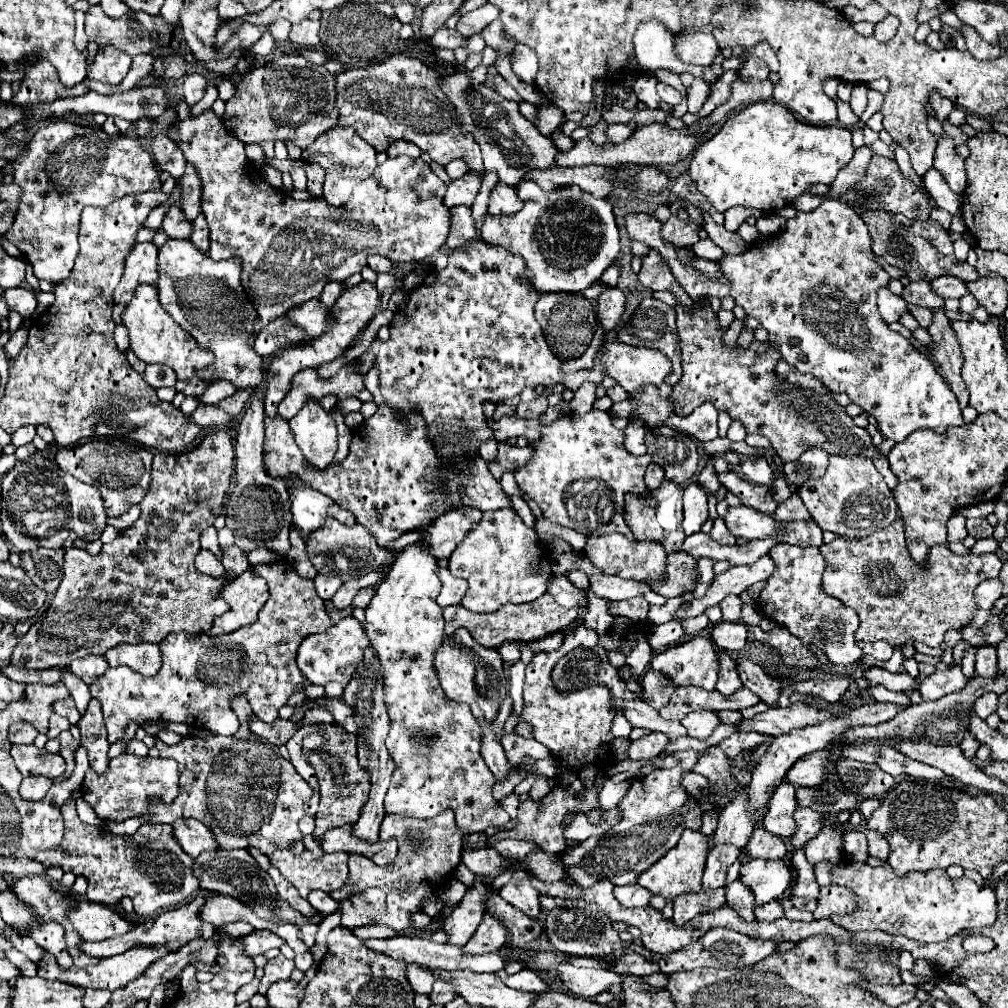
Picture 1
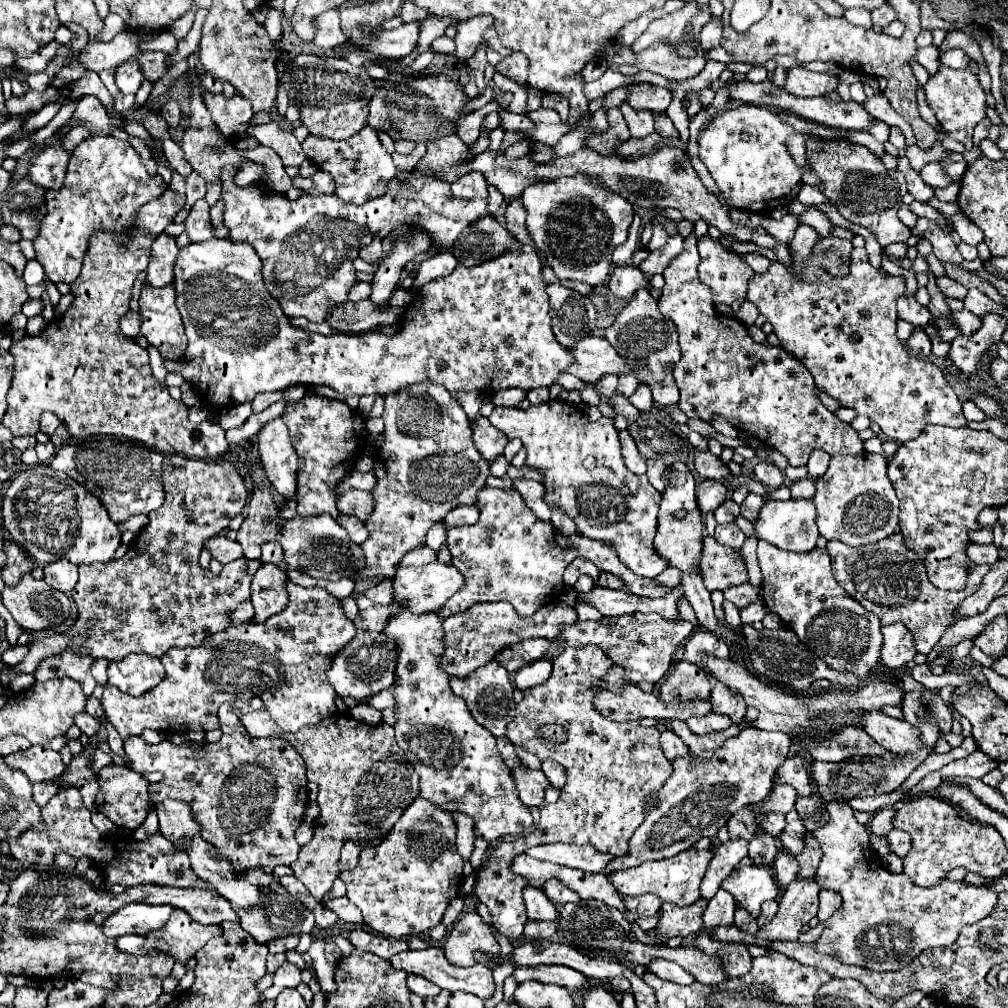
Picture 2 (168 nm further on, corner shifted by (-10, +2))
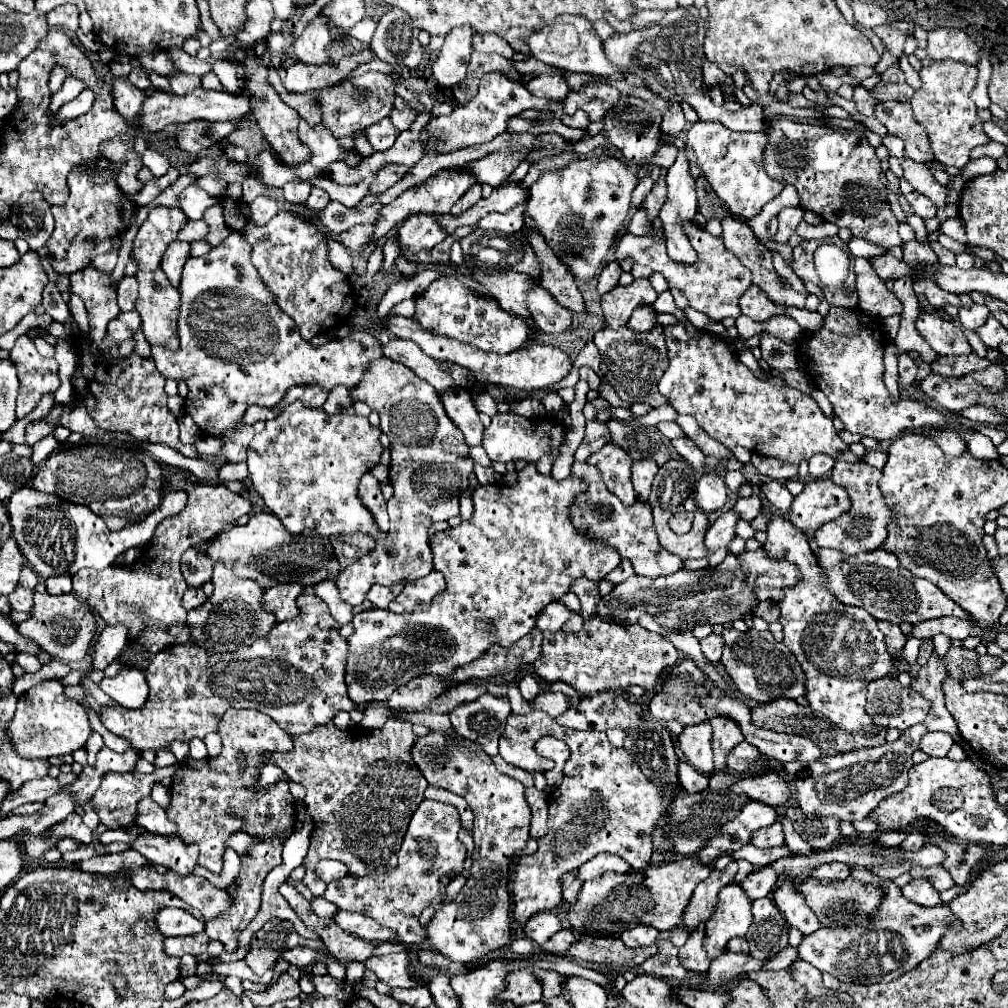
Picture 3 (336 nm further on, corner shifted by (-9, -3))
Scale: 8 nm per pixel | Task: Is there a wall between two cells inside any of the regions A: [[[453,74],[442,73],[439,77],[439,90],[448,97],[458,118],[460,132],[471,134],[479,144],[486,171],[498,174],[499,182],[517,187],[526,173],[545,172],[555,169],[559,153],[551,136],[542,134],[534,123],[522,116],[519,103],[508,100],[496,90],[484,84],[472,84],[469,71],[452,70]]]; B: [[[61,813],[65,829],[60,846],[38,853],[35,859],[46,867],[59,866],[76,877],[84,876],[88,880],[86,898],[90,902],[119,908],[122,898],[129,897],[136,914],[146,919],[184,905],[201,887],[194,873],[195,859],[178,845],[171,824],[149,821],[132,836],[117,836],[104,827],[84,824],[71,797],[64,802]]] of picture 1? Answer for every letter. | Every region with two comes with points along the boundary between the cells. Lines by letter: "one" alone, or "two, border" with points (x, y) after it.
A: one
B: one

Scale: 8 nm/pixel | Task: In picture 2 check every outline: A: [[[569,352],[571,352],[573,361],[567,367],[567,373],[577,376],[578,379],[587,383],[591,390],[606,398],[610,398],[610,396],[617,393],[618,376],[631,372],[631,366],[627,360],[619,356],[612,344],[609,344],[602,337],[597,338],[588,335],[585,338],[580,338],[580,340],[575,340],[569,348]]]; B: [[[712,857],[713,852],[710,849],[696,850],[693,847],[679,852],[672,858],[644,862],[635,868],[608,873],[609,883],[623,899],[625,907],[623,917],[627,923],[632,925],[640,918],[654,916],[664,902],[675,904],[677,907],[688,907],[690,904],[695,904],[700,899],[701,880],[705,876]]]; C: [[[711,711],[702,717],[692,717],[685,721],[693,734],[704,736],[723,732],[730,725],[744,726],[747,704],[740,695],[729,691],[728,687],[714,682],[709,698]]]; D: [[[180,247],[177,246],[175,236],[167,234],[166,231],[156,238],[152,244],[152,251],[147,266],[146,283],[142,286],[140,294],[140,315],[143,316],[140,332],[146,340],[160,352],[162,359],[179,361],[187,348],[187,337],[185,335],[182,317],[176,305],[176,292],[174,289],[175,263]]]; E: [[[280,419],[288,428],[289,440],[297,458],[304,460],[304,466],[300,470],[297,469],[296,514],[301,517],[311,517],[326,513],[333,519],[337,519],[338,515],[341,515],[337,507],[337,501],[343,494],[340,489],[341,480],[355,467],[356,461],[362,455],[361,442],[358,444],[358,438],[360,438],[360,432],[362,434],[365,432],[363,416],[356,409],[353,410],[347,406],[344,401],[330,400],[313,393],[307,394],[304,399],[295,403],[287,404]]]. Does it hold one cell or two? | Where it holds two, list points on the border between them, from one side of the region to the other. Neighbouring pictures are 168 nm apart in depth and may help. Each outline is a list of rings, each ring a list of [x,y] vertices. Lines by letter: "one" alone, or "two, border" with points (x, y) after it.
A: two, border (617, 377), (614, 374), (604, 374), (598, 380), (587, 383)
B: two, border (623, 899), (627, 896), (653, 894), (663, 902)
C: two, border (711, 710), (713, 713), (725, 715), (731, 724)
D: two, border (146, 283), (154, 286), (172, 285)
E: one

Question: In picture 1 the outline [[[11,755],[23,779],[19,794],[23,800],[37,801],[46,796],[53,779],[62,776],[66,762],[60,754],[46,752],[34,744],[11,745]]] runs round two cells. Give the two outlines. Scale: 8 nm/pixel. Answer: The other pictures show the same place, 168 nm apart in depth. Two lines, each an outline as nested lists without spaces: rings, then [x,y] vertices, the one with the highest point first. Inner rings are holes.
[[[34,744],[11,745],[11,755],[23,777],[41,775],[55,779],[66,770],[66,762],[60,754],[46,752],[46,749],[41,750]]]
[[[31,775],[23,777],[19,794],[23,800],[37,801],[46,796],[52,786],[53,779],[42,777],[41,775]]]

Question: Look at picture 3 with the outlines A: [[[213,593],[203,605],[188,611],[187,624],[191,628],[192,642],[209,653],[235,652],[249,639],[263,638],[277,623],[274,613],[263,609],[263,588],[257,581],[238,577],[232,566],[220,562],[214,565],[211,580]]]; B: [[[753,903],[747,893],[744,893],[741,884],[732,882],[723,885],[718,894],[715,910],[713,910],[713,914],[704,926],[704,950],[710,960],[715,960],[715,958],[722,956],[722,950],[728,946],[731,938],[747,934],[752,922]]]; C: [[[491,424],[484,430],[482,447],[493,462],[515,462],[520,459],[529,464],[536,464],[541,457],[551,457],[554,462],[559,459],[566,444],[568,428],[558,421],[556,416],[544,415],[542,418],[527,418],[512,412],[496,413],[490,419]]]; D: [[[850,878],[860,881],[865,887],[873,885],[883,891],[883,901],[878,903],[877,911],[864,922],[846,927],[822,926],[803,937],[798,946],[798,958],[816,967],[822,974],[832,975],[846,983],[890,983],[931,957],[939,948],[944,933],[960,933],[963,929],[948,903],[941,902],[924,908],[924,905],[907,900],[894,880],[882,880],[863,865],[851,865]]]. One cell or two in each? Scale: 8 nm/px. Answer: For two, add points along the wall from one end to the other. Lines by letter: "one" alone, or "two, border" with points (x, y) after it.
A: one
B: one
C: one
D: one

